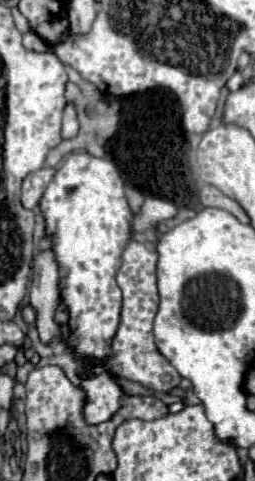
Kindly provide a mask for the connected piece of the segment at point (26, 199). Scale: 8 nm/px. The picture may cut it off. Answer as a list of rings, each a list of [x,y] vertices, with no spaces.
[[[39,169],[31,175],[27,175],[27,179],[23,181],[23,191],[21,191],[21,203],[27,209],[33,209],[39,203],[41,195],[53,175],[55,175],[55,169]]]

